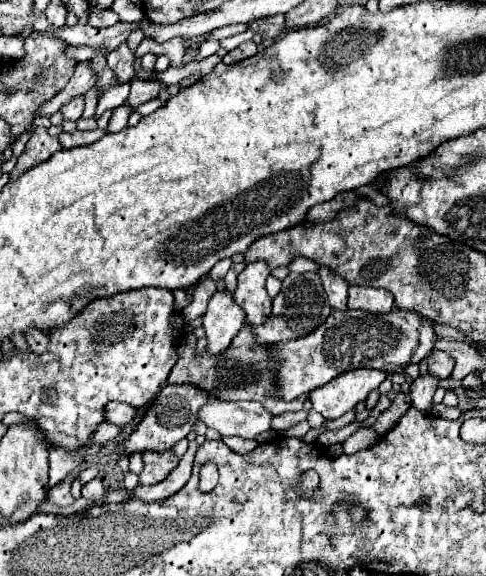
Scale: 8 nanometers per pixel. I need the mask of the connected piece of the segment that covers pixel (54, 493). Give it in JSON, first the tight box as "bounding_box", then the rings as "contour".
{"bounding_box":[47,481,75,505],"contour":[[[61,481],[57,483],[55,487],[49,489],[49,497],[47,497],[49,503],[55,503],[55,505],[71,505],[75,499],[71,497],[71,481]]]}

